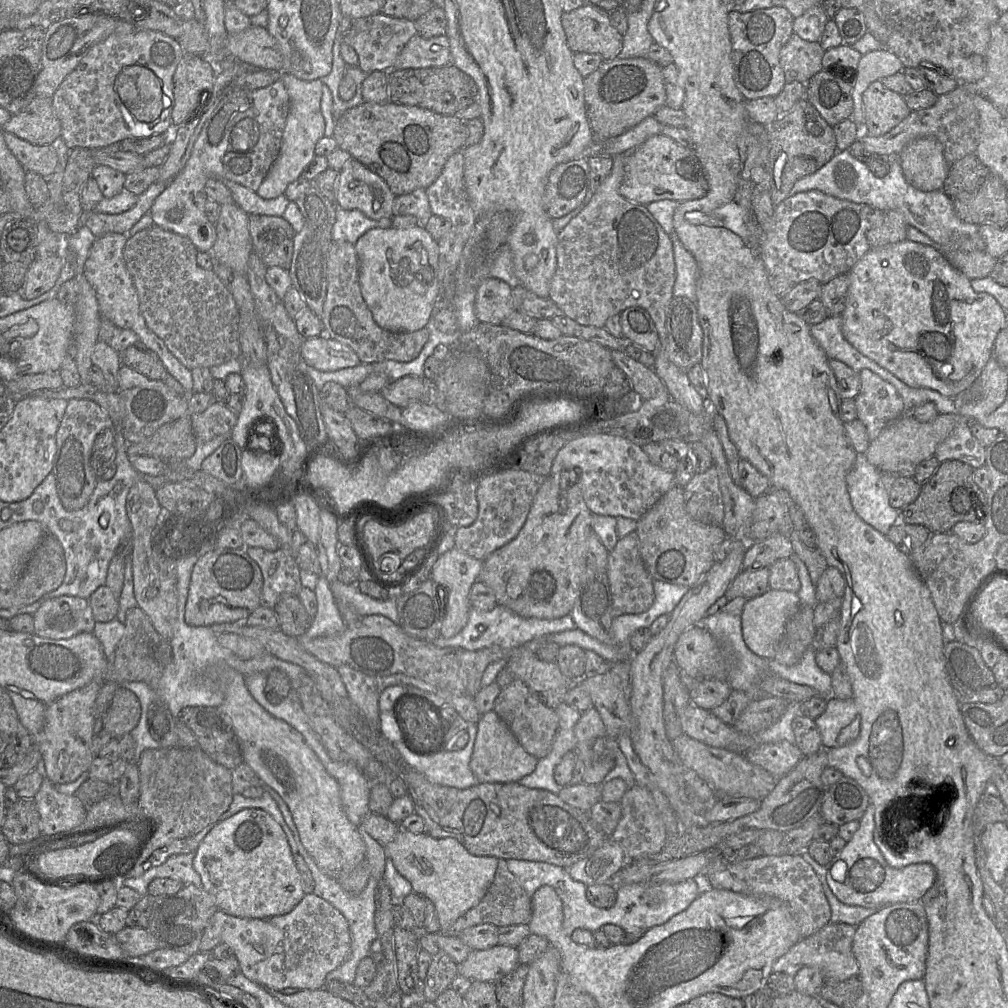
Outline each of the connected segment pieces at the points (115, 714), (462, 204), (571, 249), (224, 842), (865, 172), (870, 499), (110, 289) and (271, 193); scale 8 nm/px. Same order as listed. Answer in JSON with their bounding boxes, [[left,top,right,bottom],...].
[[102,687,141,739],[425,151,478,244],[549,153,712,414],[193,808,303,918],[789,150,985,249],[846,453,900,535],[82,233,193,394],[256,73,326,199]]

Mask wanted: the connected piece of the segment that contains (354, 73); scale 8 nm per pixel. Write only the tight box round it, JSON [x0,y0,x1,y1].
[333,65,367,118]

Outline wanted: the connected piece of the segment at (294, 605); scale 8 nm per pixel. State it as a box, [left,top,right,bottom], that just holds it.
[274,594,313,637]

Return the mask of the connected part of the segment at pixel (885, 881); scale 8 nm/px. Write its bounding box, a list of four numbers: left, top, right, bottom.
[825,802,936,909]

